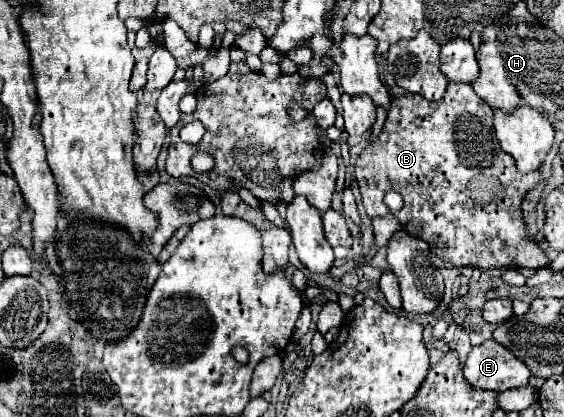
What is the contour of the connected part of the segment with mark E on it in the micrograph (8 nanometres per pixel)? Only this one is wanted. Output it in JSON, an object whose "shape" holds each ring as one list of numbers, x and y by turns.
{"shape":[[494,340,474,346,462,362,462,372,470,386,494,392,526,386,532,376,524,362,520,362]]}

